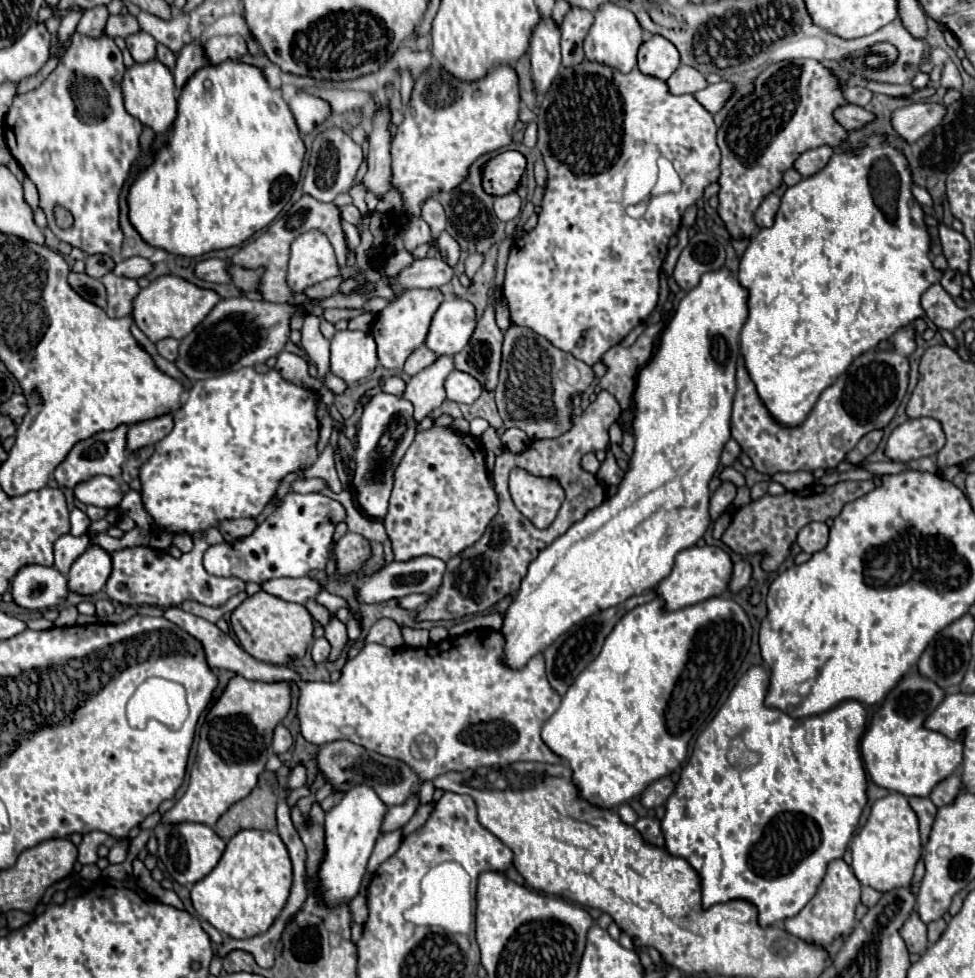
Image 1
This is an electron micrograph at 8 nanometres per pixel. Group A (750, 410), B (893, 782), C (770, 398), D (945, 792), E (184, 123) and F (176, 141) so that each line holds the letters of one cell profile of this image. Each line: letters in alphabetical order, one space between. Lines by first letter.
A
B
C
D
E F

